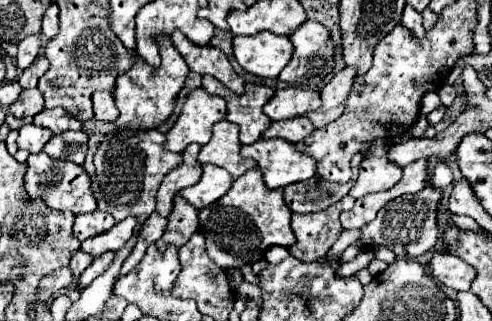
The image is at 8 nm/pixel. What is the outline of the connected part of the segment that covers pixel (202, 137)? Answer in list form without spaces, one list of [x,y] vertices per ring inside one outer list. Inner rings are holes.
[[[195,89],[185,101],[183,113],[179,115],[173,129],[167,133],[165,149],[173,153],[183,153],[189,143],[205,145],[213,135],[213,125],[223,121],[227,115],[227,105],[221,97],[209,95],[205,89]]]

